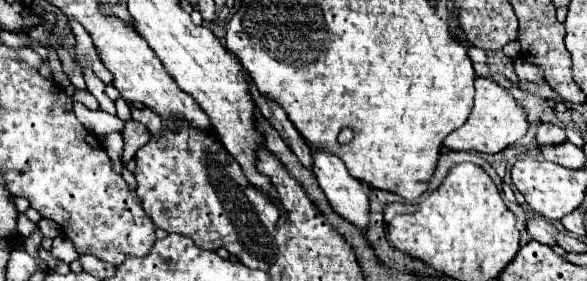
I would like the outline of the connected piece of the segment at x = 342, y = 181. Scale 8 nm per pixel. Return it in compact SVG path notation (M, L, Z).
M324 148L312 150L314 174L330 206L360 228L368 226L368 194L360 180L352 178L344 162Z

